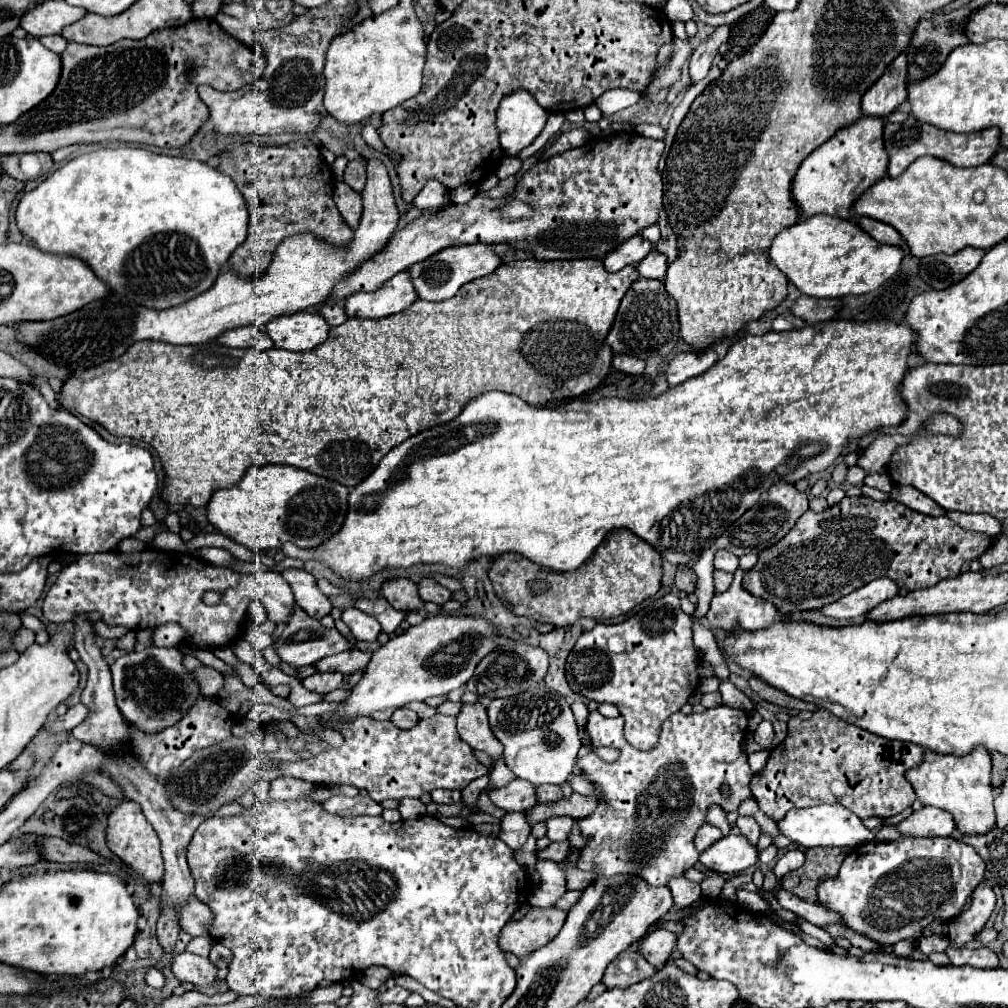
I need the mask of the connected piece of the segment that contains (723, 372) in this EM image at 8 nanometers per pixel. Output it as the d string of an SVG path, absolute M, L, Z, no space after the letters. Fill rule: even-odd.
M833 319L827 323L805 325L793 331L769 331L761 337L745 335L737 339L727 355L719 359L703 377L685 381L681 387L673 387L659 397L641 399L641 401L627 401L627 399L599 399L599 401L581 401L573 399L559 407L533 407L525 403L521 397L501 391L489 391L479 395L461 411L453 423L443 427L433 427L429 431L421 431L421 435L413 435L405 443L393 447L385 459L381 459L377 471L359 483L349 493L349 515L345 517L345 527L341 535L333 535L329 543L321 549L303 551L293 543L285 543L283 553L287 557L297 559L319 559L327 563L335 573L345 579L365 579L383 569L407 569L417 563L441 563L447 567L463 567L467 561L475 557L495 557L499 553L521 553L533 563L555 569L555 571L575 571L581 563L585 563L597 545L605 539L611 529L627 527L637 537L645 539L653 545L663 559L673 565L679 563L695 563L697 557L721 535L725 529L737 521L747 509L751 509L761 493L765 493L771 485L779 481L797 483L809 473L825 471L835 459L845 451L849 441L859 441L863 435L875 433L881 427L897 427L907 417L907 403L901 397L901 381L909 369L909 355L913 355L913 333L911 327L905 323L895 323L893 319L871 319L871 321L849 321L849 319Z

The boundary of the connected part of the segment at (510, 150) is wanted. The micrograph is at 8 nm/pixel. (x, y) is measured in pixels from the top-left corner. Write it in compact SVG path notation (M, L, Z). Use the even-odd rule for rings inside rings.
M517 89L511 95L505 95L505 99L499 103L497 109L497 131L499 131L499 143L505 151L505 155L515 157L521 149L529 147L535 137L543 131L547 123L547 111L533 99L533 95L525 89Z

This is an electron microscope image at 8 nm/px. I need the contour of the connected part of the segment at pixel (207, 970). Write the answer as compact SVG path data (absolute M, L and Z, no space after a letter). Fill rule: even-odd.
M183 951L183 953L175 955L173 963L171 963L171 969L173 969L173 975L179 981L191 981L197 987L215 985L217 967L213 967L209 959L199 957L195 953Z

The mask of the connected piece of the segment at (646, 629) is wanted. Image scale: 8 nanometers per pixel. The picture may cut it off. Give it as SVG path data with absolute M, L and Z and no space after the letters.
M669 593L641 611L637 611L633 617L625 619L617 625L595 625L591 631L585 631L581 639L577 639L573 651L567 659L567 681L573 687L573 691L585 695L587 699L595 703L613 703L619 707L621 717L625 719L625 739L641 751L653 749L661 735L661 725L665 719L669 719L673 713L679 713L681 707L687 703L689 695L699 687L699 655L693 647L691 639L691 617L685 615L679 607L679 597Z

